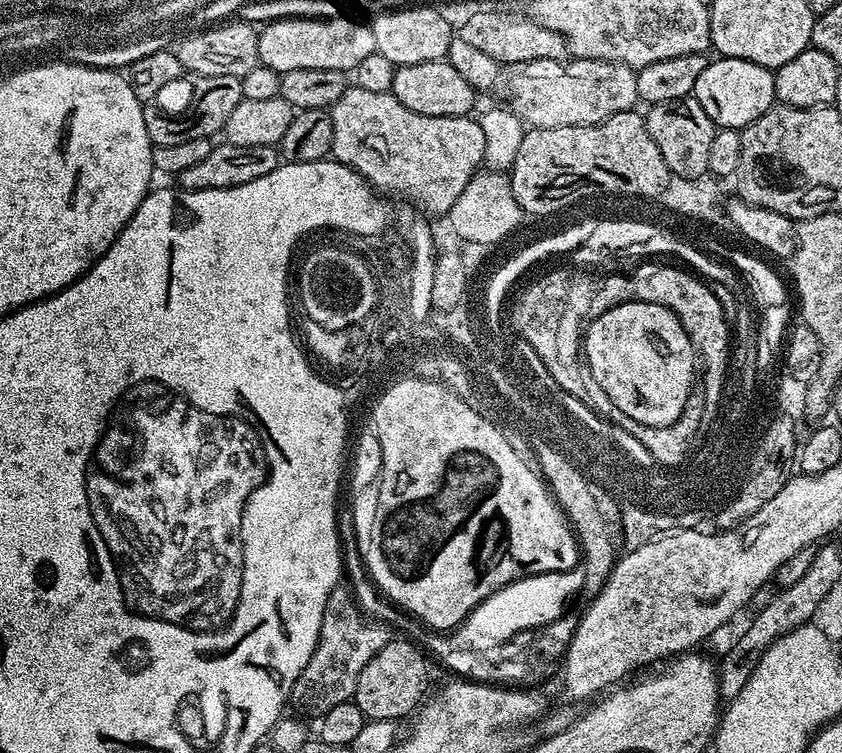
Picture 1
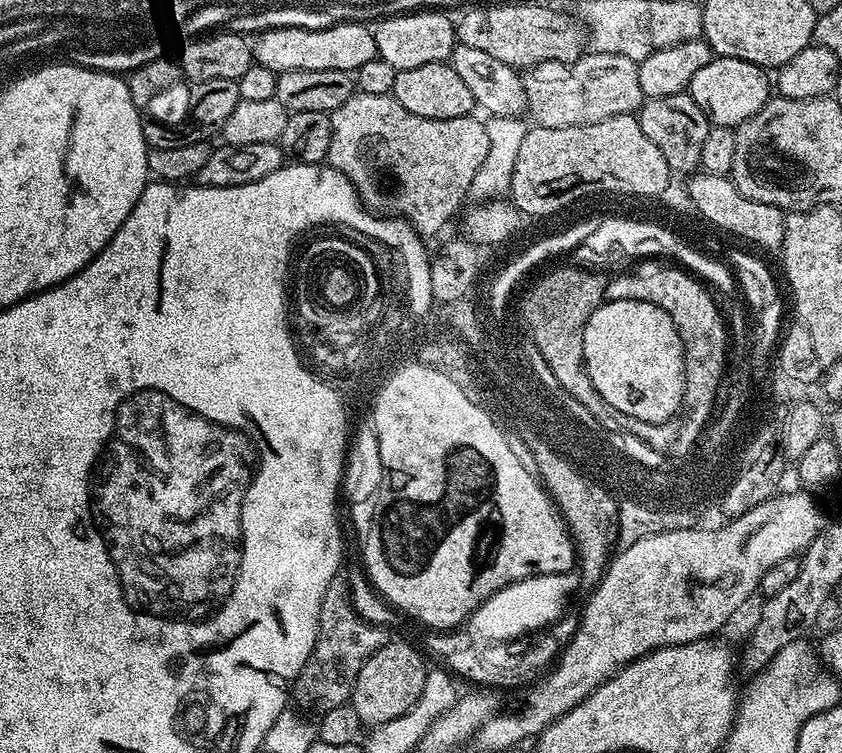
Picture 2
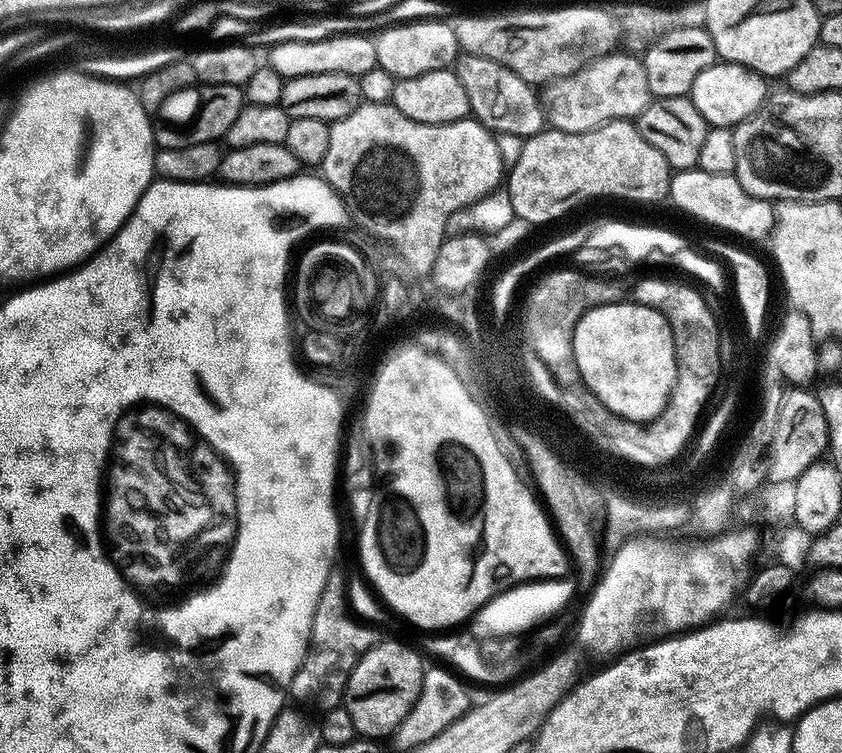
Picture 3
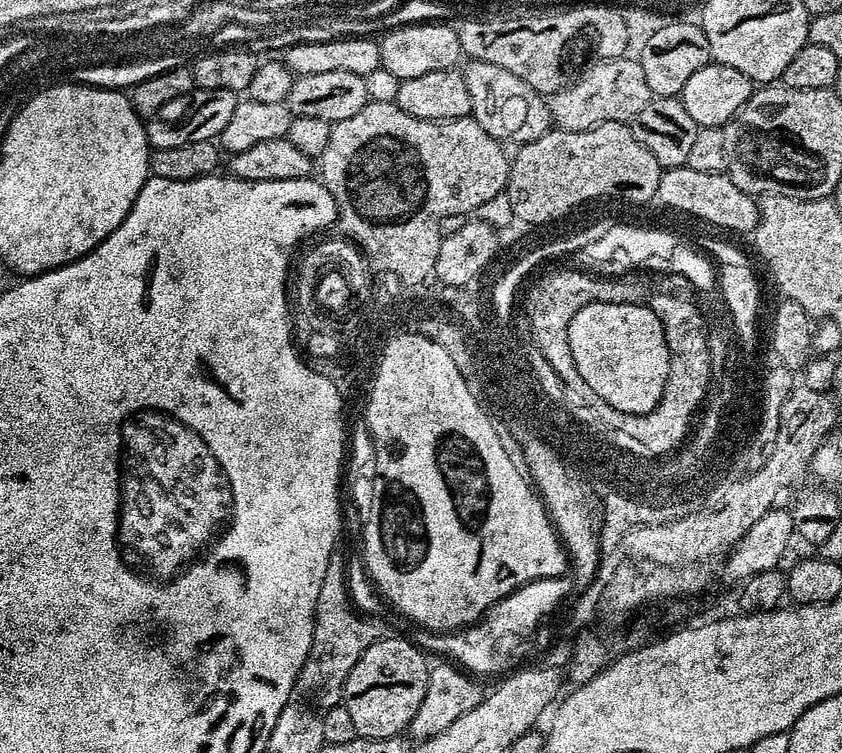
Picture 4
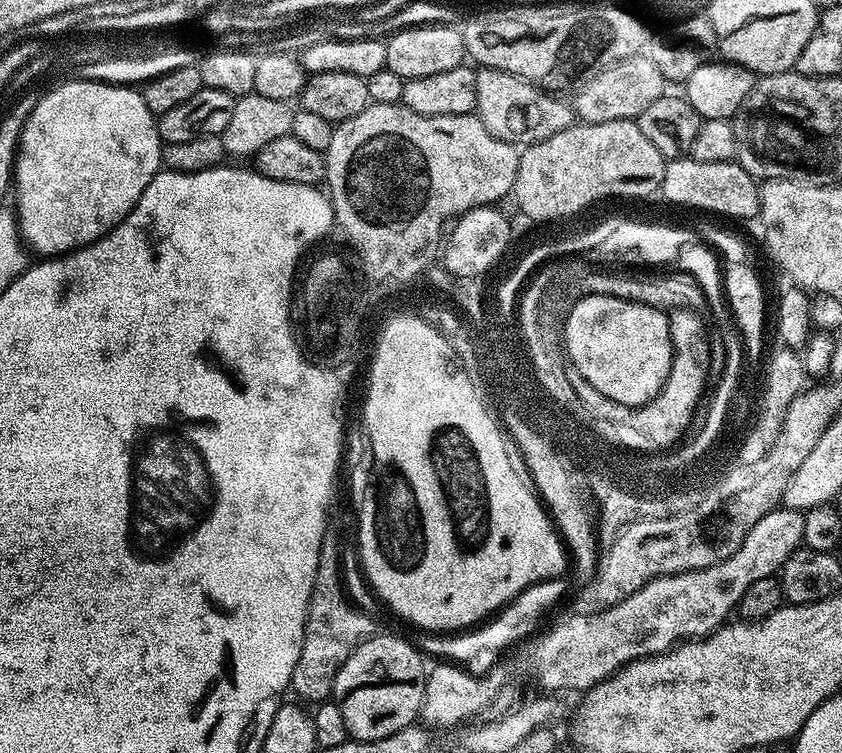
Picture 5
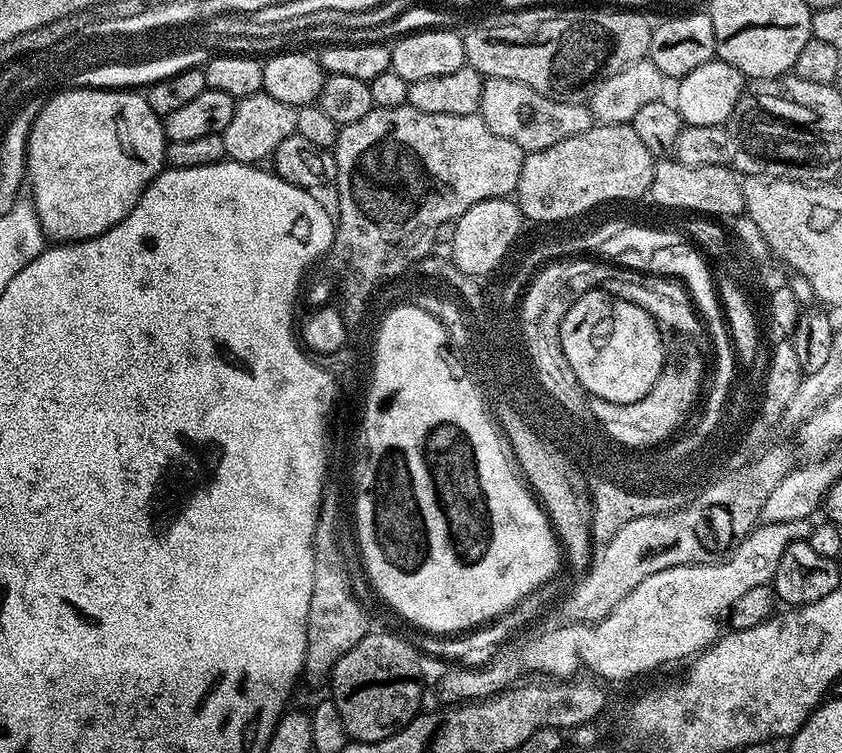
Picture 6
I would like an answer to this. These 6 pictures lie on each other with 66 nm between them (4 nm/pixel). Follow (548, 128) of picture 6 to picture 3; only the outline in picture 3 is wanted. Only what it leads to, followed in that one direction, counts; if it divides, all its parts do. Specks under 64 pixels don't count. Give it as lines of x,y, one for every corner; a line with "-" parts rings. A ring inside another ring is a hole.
460,54
456,57
454,71
458,82
466,90
466,98
472,107
471,115
493,133
505,132
508,136
527,138
545,131
544,106
537,89
518,78
514,70
494,62
490,58

